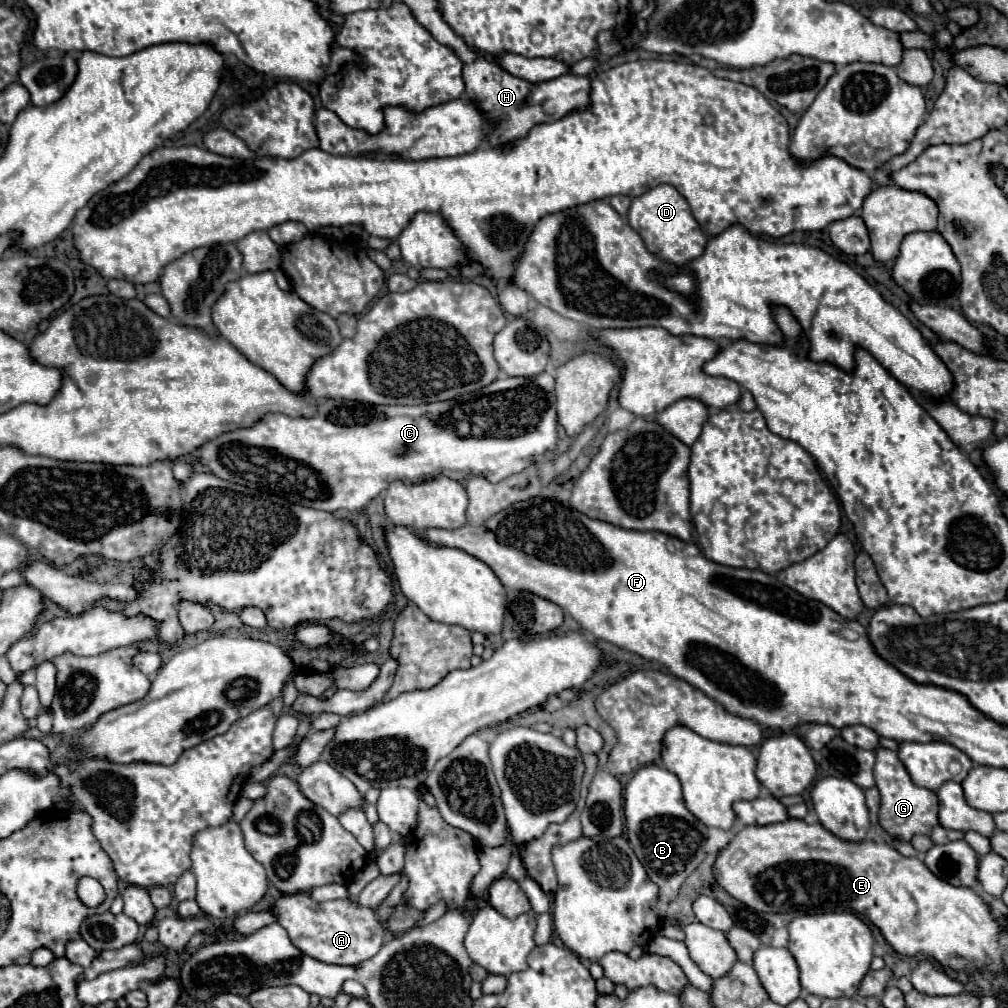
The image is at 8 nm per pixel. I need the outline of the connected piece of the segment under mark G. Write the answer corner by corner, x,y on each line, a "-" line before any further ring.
878,748
876,750
876,766
874,766
874,778
876,778
876,788
880,790
882,796
882,806
880,806
880,826
892,836
902,842
910,842
916,834
926,834
930,836
932,828
938,826
938,796
936,792
916,786
904,768
898,752
888,750
888,748

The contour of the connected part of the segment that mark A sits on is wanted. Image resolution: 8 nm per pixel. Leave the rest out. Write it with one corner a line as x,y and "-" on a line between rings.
308,894
282,896
272,910
294,942
304,954
326,962
326,964
350,964
356,966
372,958
384,942
384,930
376,912
370,908
358,908
354,900
332,900
332,902
314,902

